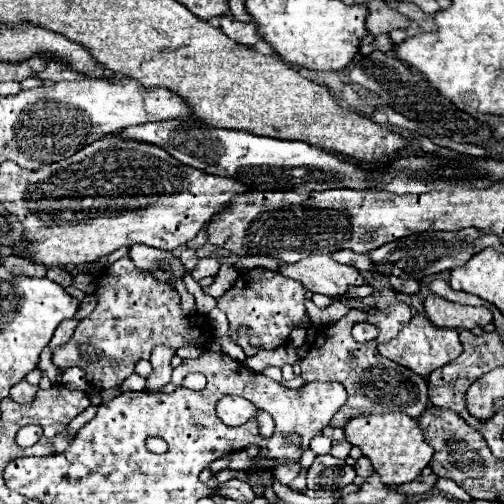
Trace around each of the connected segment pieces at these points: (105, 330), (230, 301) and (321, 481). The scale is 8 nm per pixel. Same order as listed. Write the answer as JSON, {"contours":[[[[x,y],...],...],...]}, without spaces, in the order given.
{"contours":[[[[122,257],[104,271],[98,281],[96,297],[98,305],[94,313],[78,323],[66,345],[54,349],[52,361],[60,371],[80,367],[88,383],[100,391],[122,385],[122,381],[134,373],[136,361],[148,359],[156,345],[172,349],[192,345],[204,349],[212,341],[206,319],[186,315],[180,307],[180,295],[166,283],[156,283],[152,275],[136,271],[128,257]]],[[[254,267],[250,271],[244,271],[238,275],[236,283],[222,297],[216,299],[218,309],[224,311],[230,321],[230,335],[232,335],[234,343],[238,343],[244,349],[246,357],[256,355],[256,347],[252,347],[248,343],[248,335],[238,333],[238,327],[248,327],[248,331],[258,335],[262,339],[262,349],[276,349],[280,345],[286,345],[288,335],[294,327],[306,329],[310,323],[304,304],[306,291],[304,291],[304,287],[300,287],[300,283],[296,283],[280,273],[276,273],[268,279],[250,281],[250,273],[274,273],[274,271],[268,271],[262,267]]],[[[318,455],[308,471],[308,489],[332,489],[344,487],[352,483],[356,477],[354,467],[350,467],[344,459],[336,459],[332,455]]]]}

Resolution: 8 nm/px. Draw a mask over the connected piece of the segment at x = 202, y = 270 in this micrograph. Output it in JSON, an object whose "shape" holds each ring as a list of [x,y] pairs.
{"shape":[[[204,257],[204,259],[198,259],[196,267],[192,269],[192,277],[194,277],[196,281],[200,281],[202,277],[214,277],[214,275],[218,273],[218,269],[220,269],[218,259],[214,259],[214,257]]]}

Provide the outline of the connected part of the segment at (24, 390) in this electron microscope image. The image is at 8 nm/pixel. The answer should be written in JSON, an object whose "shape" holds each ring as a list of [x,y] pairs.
{"shape":[[[22,381],[20,385],[14,387],[14,391],[10,391],[10,397],[18,403],[32,403],[34,401],[34,395],[36,395],[36,389],[34,385],[30,385],[28,381]]]}

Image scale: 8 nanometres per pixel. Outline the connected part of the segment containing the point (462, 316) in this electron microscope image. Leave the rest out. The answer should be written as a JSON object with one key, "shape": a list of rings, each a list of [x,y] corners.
{"shape":[[[428,295],[424,301],[424,311],[436,327],[456,327],[474,329],[484,327],[492,321],[492,313],[486,307],[470,307],[446,301],[438,295]]]}

